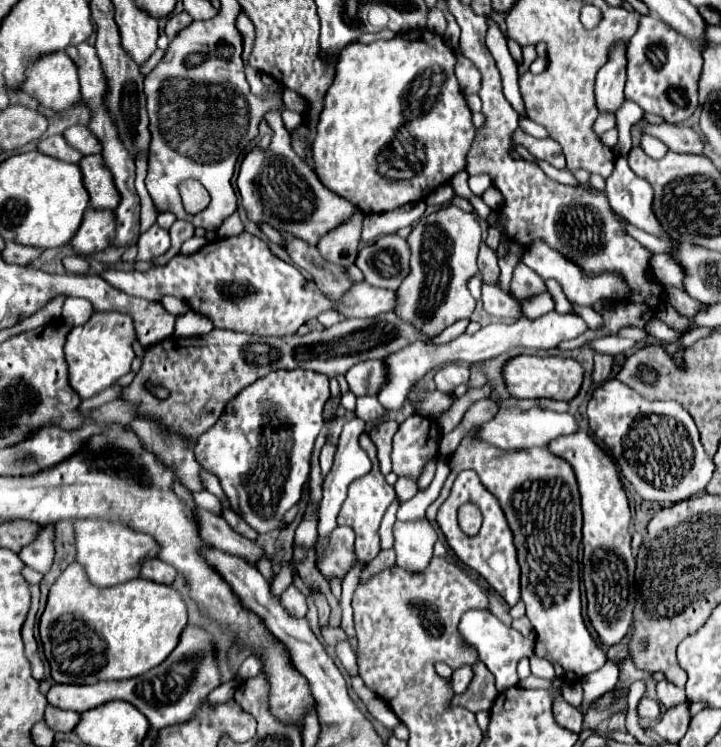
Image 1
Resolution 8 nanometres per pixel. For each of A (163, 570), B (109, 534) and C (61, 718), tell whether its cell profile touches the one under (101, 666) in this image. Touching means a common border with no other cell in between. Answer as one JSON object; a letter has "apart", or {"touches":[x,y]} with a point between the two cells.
{"A":{"touches":[155,581]},"B":{"touches":[99,585]},"C":"apart"}

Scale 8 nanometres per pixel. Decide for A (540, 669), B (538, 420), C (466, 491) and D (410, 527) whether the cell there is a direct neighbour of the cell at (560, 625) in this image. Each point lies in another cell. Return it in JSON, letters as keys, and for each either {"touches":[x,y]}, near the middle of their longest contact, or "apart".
{"A":{"touches":[548,661]},"B":{"touches":[502,448]},"C":{"touches":[505,518]},"D":{"touches":[429,520]}}

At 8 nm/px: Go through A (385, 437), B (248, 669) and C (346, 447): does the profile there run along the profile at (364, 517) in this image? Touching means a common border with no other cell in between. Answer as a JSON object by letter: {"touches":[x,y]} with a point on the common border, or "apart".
{"A":{"touches":[376,453]},"B":"apart","C":{"touches":[356,478]}}

